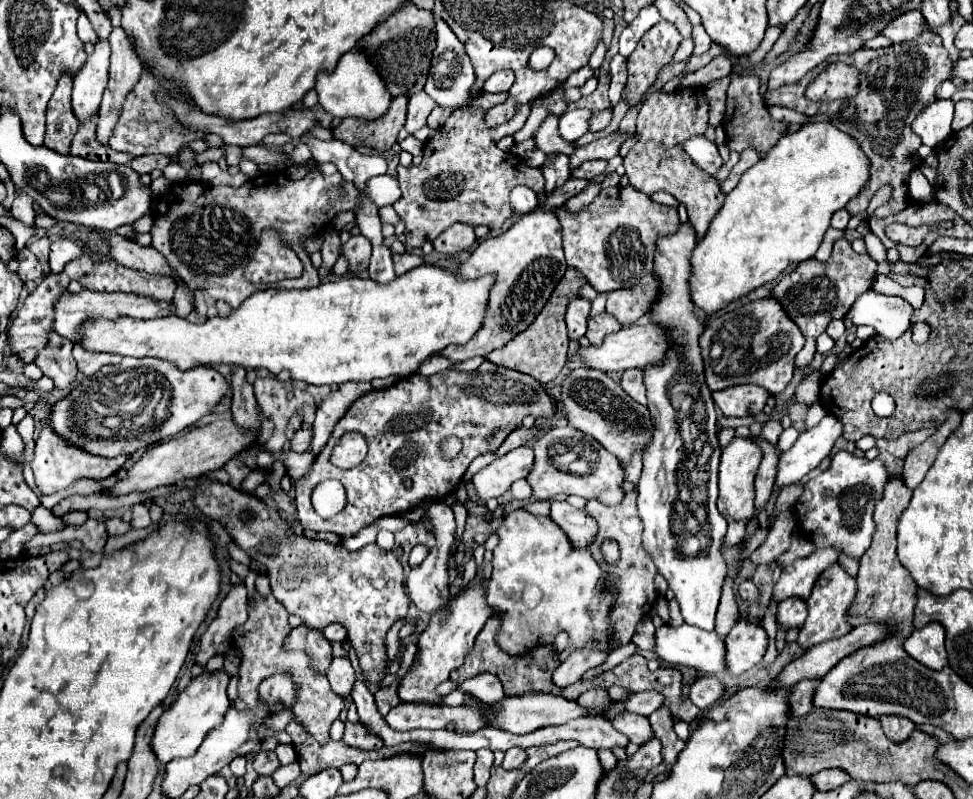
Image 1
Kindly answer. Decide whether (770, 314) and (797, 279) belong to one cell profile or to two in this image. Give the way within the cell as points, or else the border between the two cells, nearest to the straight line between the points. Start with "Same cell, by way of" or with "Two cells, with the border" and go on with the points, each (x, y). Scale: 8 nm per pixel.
Two cells, with the border (769, 297), (778, 301), (781, 309), (784, 309), (790, 320), (796, 323), (796, 326), (800, 328), (804, 336)

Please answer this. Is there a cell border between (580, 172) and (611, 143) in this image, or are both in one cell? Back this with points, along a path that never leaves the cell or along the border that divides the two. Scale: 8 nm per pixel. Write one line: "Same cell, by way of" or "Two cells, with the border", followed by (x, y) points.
Two cells, with the border (571, 169), (581, 166), (582, 162), (585, 162), (586, 160), (604, 159), (607, 161)

